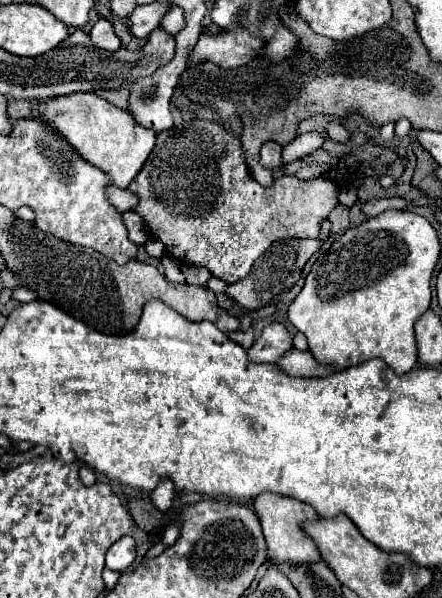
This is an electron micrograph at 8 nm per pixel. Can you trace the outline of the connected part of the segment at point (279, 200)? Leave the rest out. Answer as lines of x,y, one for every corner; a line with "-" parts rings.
200,118
160,132
150,158
130,182
128,190
140,198
134,212
142,216
150,234
160,240
174,258
186,264
204,266
226,284
242,280
250,272
254,260
262,256
272,242
280,238
316,238
320,220
338,206
340,192
334,182
322,178
312,184
300,184
294,176
280,176
272,186
260,186
246,166
246,152
238,134
226,130
222,124

